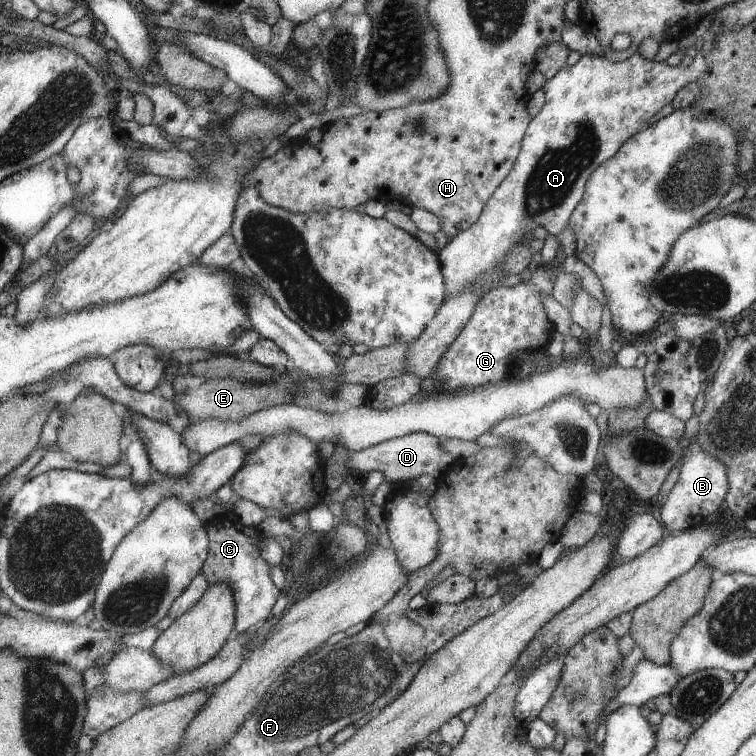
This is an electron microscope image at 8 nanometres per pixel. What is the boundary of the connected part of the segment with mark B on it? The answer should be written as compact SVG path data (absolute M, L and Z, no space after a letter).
M695 450L680 465L679 474L657 516L668 534L693 529L709 514L719 511L723 496L728 492L727 470L722 462L705 451Z

